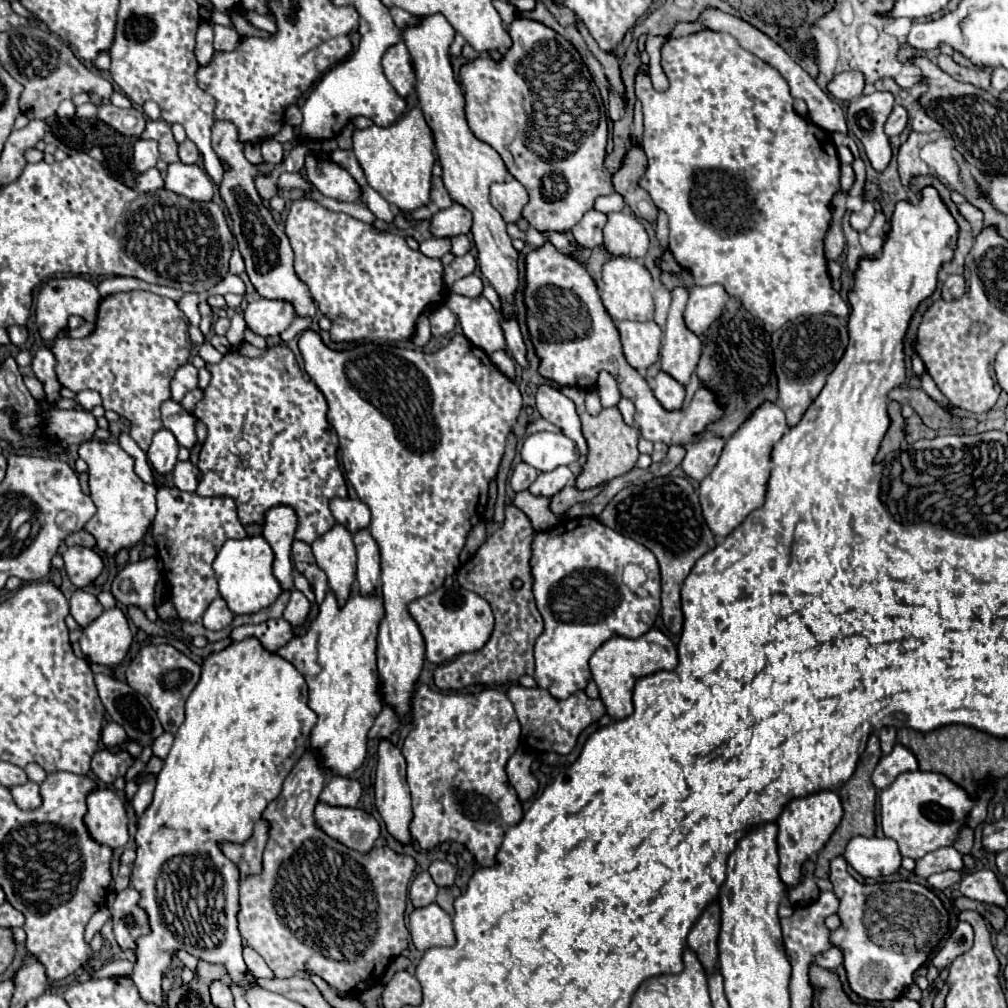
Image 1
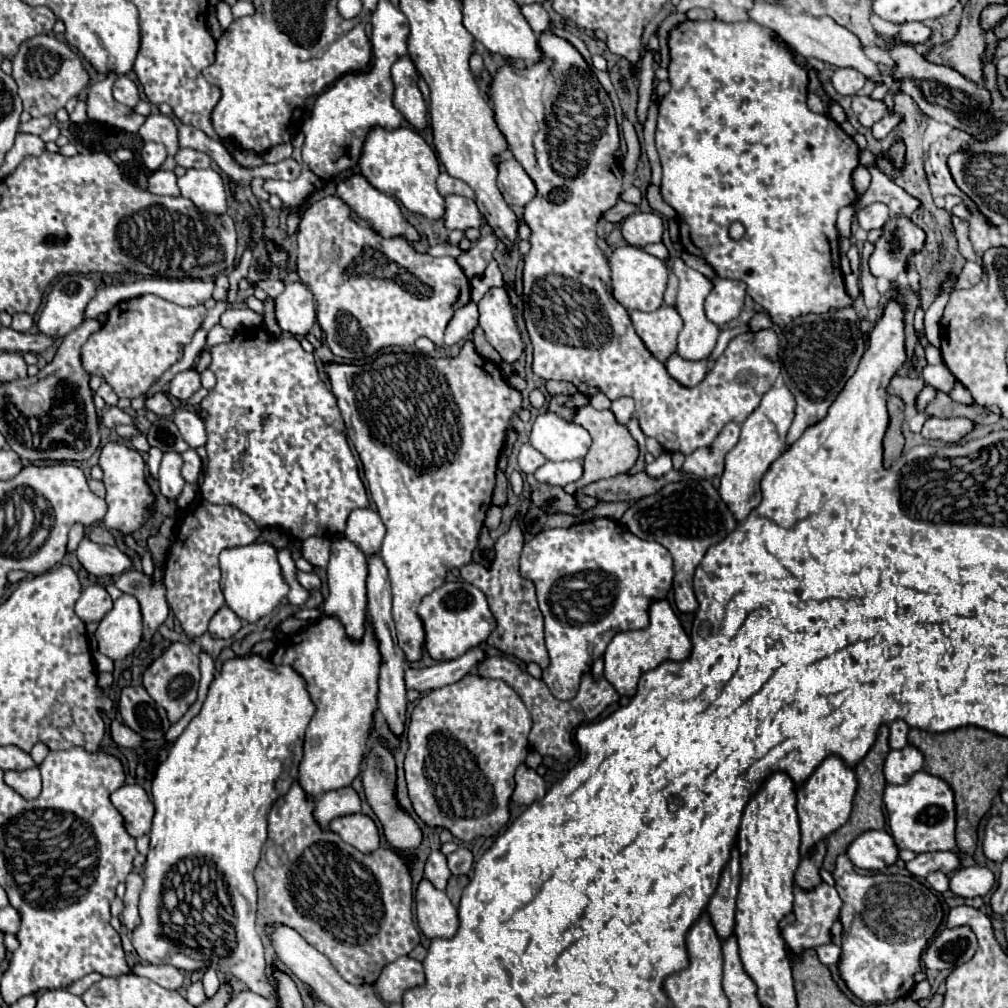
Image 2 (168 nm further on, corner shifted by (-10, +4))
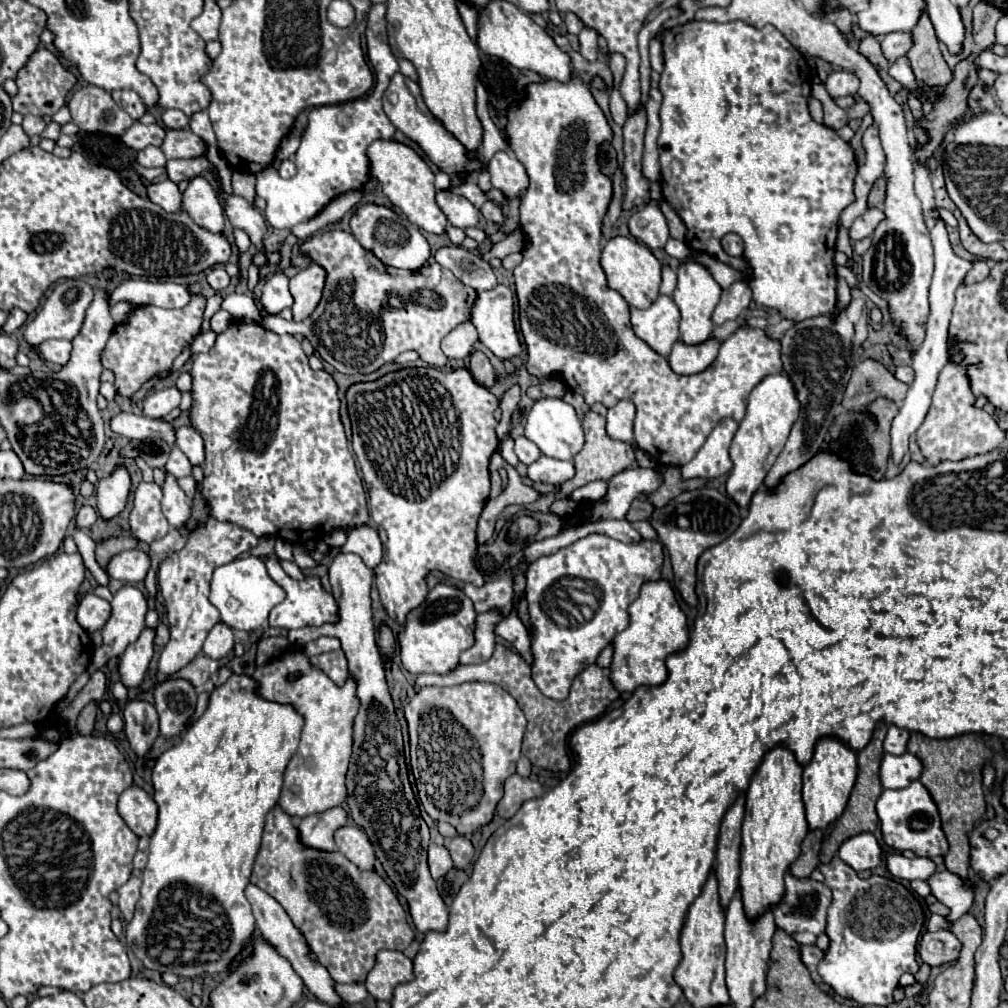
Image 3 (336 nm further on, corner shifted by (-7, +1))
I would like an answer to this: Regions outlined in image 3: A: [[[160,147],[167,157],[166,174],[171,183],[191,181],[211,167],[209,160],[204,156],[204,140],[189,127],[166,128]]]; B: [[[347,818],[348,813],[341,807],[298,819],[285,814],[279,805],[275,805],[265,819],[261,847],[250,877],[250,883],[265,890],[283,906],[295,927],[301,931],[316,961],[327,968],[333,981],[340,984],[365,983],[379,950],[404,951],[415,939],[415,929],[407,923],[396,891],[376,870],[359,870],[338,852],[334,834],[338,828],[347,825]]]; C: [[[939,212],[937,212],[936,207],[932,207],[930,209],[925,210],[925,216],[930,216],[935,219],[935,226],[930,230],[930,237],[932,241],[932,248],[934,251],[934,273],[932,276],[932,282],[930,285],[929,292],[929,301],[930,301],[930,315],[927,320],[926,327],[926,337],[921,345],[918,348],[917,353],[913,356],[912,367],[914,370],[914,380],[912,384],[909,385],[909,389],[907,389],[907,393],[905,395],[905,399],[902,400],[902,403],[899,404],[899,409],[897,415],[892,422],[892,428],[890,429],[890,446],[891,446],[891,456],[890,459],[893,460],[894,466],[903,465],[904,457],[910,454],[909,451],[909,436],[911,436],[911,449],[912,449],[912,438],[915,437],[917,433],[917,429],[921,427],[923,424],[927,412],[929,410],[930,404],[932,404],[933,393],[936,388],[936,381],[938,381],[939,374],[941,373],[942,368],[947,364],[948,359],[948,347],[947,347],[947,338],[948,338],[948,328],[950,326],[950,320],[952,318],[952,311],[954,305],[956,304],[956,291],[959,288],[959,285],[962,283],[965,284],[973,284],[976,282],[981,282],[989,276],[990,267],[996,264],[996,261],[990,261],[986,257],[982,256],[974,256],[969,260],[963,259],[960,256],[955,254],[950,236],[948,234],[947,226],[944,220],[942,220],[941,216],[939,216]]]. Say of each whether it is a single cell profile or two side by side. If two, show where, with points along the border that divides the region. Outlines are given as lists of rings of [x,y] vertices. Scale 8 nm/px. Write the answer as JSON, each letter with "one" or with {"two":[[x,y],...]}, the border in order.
{"A":{"two":[[203,156],[175,158],[167,161]]},"B":{"two":[[293,818],[292,822],[298,834],[298,839],[305,846],[324,851],[337,851]]},"C":{"two":[[991,265],[984,260],[979,260],[964,276],[964,282]]}}

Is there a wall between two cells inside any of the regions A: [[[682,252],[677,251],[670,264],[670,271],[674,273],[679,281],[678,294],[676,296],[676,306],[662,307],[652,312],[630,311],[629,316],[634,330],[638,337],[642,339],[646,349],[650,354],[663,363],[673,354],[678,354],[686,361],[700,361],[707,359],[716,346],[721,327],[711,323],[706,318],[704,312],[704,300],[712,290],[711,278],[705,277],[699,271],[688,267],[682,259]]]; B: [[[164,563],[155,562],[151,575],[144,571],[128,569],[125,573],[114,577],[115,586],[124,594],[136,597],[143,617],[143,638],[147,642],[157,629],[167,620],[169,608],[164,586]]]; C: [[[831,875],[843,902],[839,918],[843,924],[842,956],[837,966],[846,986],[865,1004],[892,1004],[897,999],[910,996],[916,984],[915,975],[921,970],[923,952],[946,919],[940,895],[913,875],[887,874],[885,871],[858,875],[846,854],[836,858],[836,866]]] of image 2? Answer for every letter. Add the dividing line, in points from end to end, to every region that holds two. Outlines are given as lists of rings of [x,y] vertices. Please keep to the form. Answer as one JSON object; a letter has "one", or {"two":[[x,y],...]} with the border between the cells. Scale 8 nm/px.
{"A":{"two":[[675,307],[682,322],[681,329],[676,336],[675,353]]},"B":"one","C":"one"}

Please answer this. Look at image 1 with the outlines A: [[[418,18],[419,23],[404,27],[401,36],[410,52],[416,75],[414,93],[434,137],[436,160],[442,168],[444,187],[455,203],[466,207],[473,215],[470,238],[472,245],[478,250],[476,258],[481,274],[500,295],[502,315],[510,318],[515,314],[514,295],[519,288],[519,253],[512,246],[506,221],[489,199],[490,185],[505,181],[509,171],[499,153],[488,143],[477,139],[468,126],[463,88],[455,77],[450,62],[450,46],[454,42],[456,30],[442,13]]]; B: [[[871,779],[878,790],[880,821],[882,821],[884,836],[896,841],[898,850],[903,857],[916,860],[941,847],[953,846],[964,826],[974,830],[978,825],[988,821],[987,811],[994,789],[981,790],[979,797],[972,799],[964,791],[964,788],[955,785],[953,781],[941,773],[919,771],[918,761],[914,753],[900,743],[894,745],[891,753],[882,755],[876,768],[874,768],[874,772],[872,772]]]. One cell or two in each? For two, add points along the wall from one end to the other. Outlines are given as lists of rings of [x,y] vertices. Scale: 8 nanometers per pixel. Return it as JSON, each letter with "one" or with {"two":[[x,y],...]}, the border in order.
{"A":"one","B":{"two":[[918,770],[902,772],[887,787],[878,791]]}}

